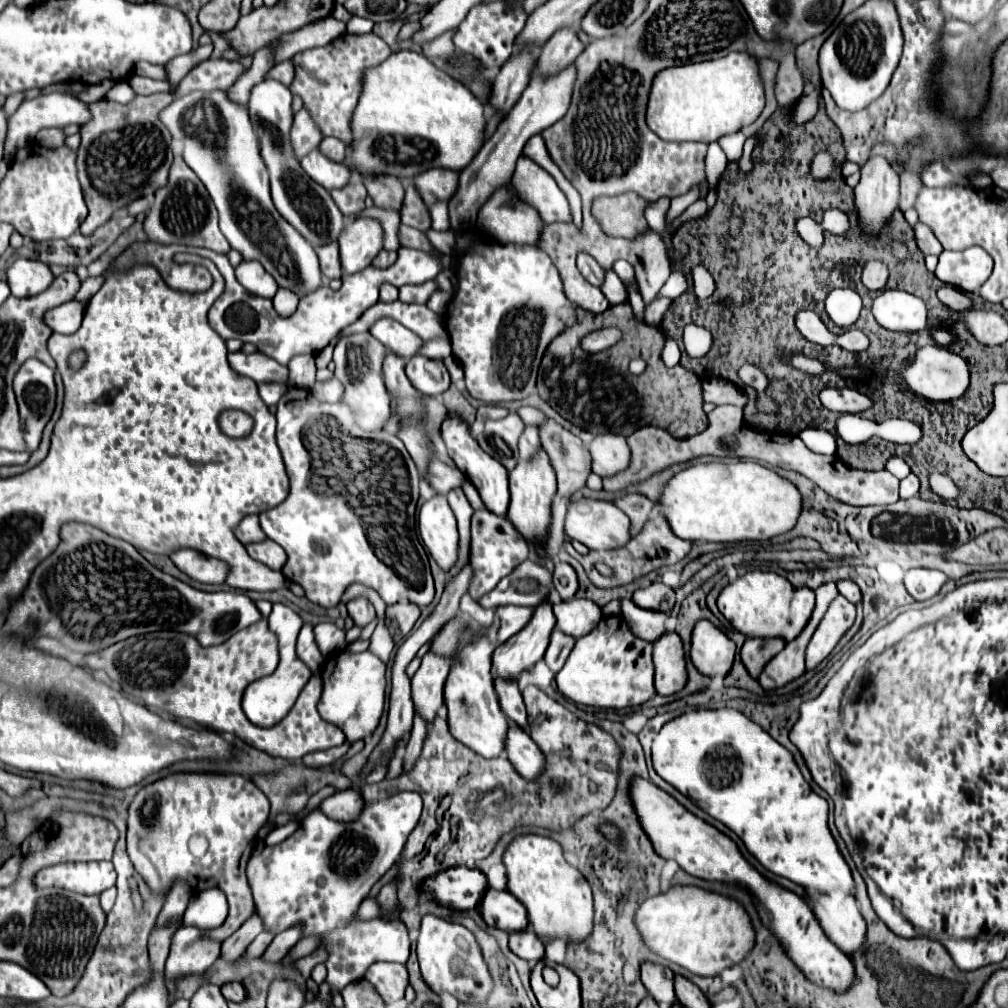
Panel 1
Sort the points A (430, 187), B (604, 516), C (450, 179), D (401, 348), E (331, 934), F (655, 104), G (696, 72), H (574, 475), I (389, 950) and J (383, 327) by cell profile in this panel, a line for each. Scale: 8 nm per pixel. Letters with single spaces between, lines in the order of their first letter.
A C
B
D J
E I
F G
H

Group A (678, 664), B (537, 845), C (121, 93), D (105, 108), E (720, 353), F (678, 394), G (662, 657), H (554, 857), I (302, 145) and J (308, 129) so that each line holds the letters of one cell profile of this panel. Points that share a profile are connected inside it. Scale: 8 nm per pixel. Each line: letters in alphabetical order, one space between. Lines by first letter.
A G
B H
C
D
E
F
I J

